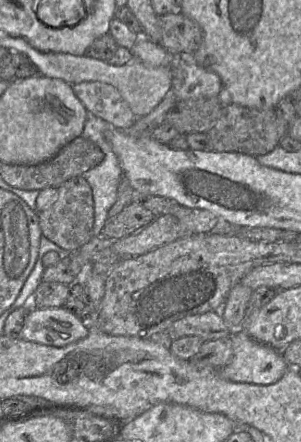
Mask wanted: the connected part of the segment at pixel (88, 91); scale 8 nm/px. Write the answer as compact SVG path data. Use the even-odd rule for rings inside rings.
M88 81L74 84L72 89L90 114L115 128L128 130L137 119L119 91L110 84Z

